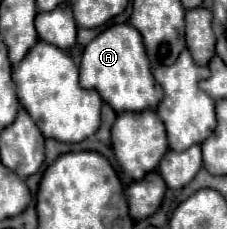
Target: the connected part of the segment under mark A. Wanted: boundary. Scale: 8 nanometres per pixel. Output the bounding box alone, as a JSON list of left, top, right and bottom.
[80,23,162,113]

